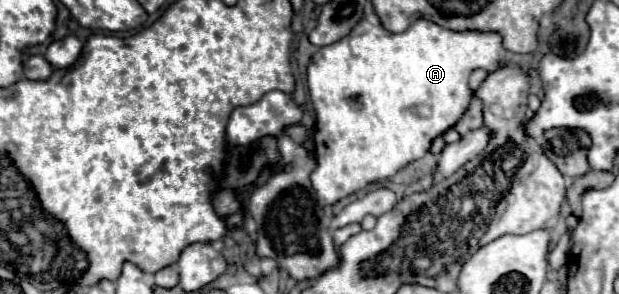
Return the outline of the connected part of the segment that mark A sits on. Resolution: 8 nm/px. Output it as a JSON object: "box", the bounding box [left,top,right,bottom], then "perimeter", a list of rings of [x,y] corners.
{"box":[307,18,507,206],"perimeter":[[[425,18],[415,20],[401,34],[373,28],[361,20],[347,38],[319,48],[307,68],[307,86],[315,110],[313,156],[317,162],[309,178],[317,192],[317,202],[321,206],[335,204],[371,182],[391,178],[405,164],[423,158],[433,138],[455,126],[465,114],[473,98],[469,74],[477,68],[487,68],[487,72],[499,70],[503,64],[507,64],[507,50],[497,32],[453,32]]]}

